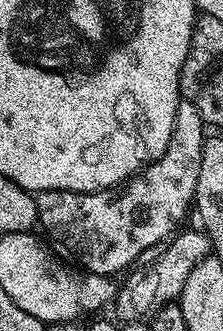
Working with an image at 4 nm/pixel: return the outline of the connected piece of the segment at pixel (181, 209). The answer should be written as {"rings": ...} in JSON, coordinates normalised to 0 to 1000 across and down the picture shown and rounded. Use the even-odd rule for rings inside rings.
{"rings":[[[816,299],[785,335],[785,384],[767,396],[749,456],[726,474],[695,480],[695,492],[632,514],[614,532],[583,535],[574,547],[511,559],[498,571],[448,571],[404,583],[193,577],[161,586],[166,662],[179,689],[202,689],[197,713],[260,755],[296,752],[314,764],[305,773],[368,816],[466,837],[525,831],[538,813],[574,816],[601,798],[592,789],[641,773],[682,740],[717,743],[744,722],[771,719],[816,689],[812,665],[870,628],[874,553],[892,553],[892,480],[910,480],[910,432],[924,411],[928,381],[892,335],[848,305]]]}

